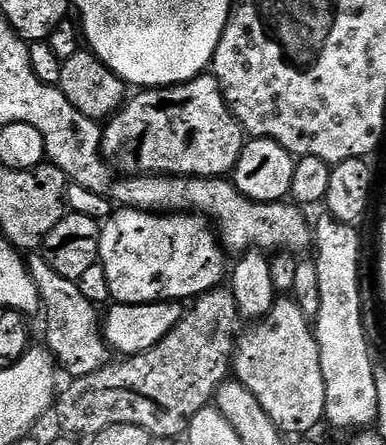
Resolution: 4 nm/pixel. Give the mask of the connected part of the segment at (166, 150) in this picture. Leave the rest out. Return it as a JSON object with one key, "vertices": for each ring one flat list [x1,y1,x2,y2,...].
{"vertices":[[211,73,196,75,186,83,173,87,141,89,137,96,126,98,121,110,109,116,101,133,101,155,110,169,118,176,131,175,180,175,211,179,225,177,232,172,245,148,247,136,241,130,241,122,225,104,225,98,217,79]]}

